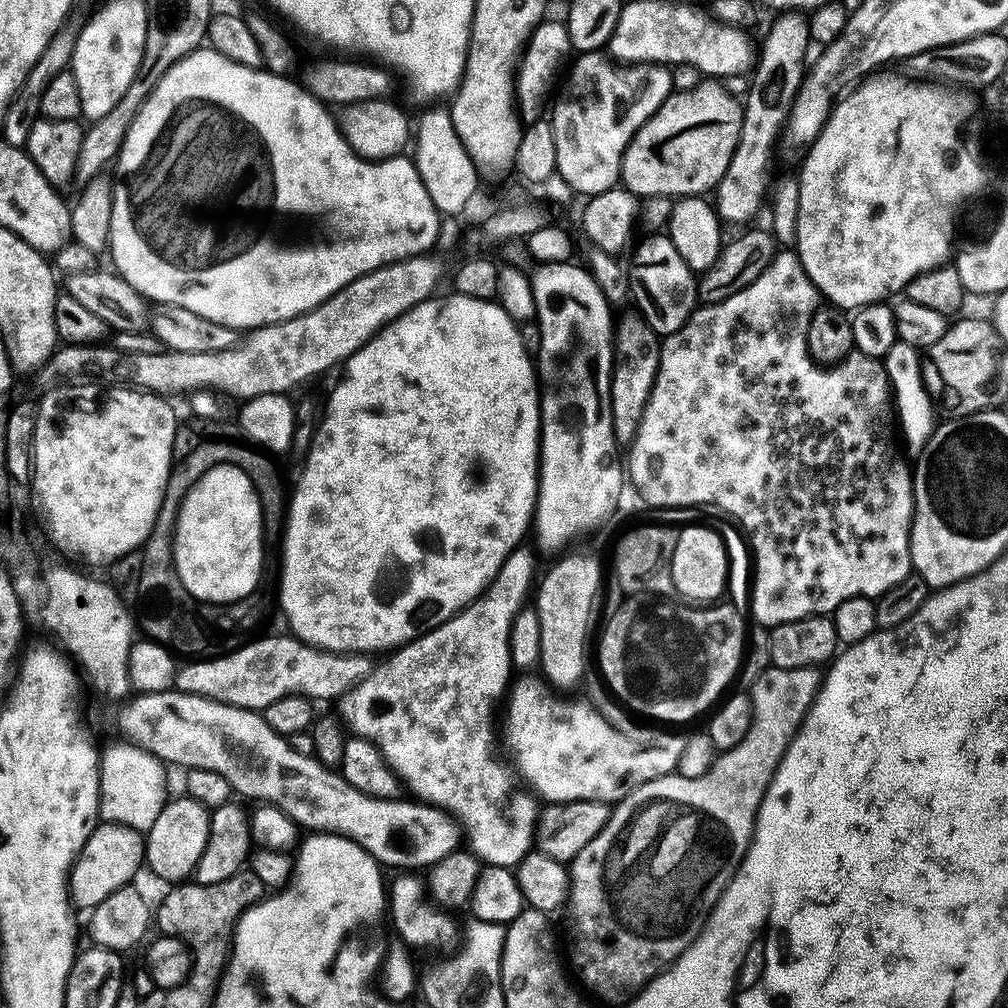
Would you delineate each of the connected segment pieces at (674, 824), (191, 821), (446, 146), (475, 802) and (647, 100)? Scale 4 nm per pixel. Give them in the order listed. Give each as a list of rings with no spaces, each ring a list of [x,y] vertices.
[[[770,666],[766,669],[752,683],[750,730],[746,730],[746,738],[742,738],[742,742],[738,742],[738,746],[723,749],[710,766],[710,770],[706,770],[706,774],[700,775],[699,778],[682,778],[679,774],[673,774],[636,785],[611,809],[606,826],[590,842],[586,842],[586,846],[582,846],[580,853],[570,862],[570,893],[566,912],[572,915],[572,964],[576,967],[577,974],[580,975],[579,983],[585,989],[588,987],[594,995],[601,996],[602,999],[609,1000],[612,1004],[625,1003],[624,1005],[627,1005],[656,976],[667,970],[671,964],[676,963],[677,958],[700,937],[708,915],[712,913],[714,906],[722,898],[726,886],[732,881],[732,875],[736,873],[736,869],[744,860],[744,855],[748,853],[748,847],[752,841],[752,831],[756,829],[756,815],[760,809],[760,803],[786,754],[788,743],[796,737],[800,723],[812,709],[812,703],[816,701],[816,694],[820,691],[822,683],[822,672],[821,674],[820,672],[819,667],[774,668]]]
[[[169,799],[162,814],[158,814],[154,826],[146,833],[147,867],[152,867],[152,872],[158,879],[172,880],[168,882],[184,882],[195,873],[208,841],[209,809],[199,800],[183,799]]]
[[[440,108],[426,111],[418,122],[418,134],[416,136],[415,133],[414,144],[415,140],[416,152],[412,154],[412,161],[437,211],[446,216],[463,213],[466,202],[478,191],[480,184],[477,165],[457,138],[451,113]]]
[[[516,547],[505,558],[492,583],[468,607],[445,624],[417,636],[412,643],[397,647],[384,665],[377,665],[371,675],[338,700],[343,723],[347,727],[349,724],[355,735],[372,741],[392,771],[417,792],[415,795],[421,801],[456,816],[466,829],[467,841],[469,838],[472,842],[471,851],[485,865],[510,869],[519,866],[533,851],[538,825],[537,797],[527,787],[512,792],[512,772],[496,757],[496,703],[505,699],[510,688],[508,675],[514,672],[508,645],[510,630],[537,579],[537,553],[524,547]]]
[[[599,51],[577,55],[568,76],[568,85],[550,115],[550,123],[556,147],[555,171],[570,185],[576,194],[585,192],[591,198],[608,188],[617,187],[620,180],[620,163],[632,135],[664,105],[664,100],[673,91],[672,73],[663,64],[634,64],[621,66],[600,57]]]

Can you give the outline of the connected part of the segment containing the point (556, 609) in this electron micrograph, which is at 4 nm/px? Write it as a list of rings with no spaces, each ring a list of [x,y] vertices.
[[[567,552],[545,574],[544,581],[542,576],[534,592],[534,607],[542,630],[538,664],[541,669],[544,667],[545,678],[556,688],[572,688],[580,679],[585,679],[584,643],[588,640],[588,619],[592,616],[592,603],[600,588],[599,558],[592,552]]]

